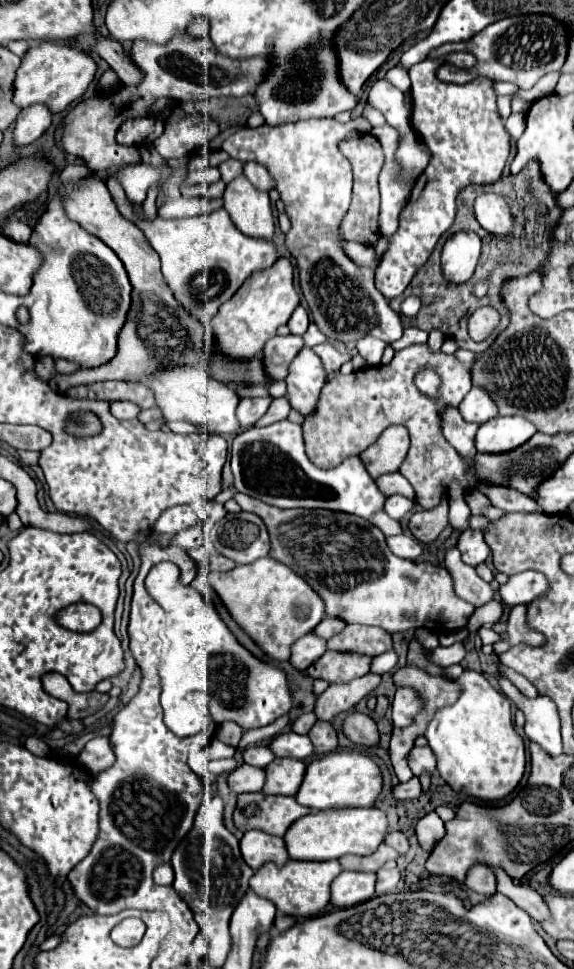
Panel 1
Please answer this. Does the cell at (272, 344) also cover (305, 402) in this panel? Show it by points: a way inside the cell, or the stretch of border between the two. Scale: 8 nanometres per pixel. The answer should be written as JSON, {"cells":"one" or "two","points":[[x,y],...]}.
{"cells":"two","points":[[285,380],[293,359],[306,346]]}

